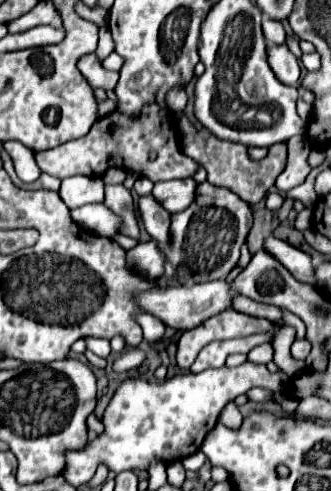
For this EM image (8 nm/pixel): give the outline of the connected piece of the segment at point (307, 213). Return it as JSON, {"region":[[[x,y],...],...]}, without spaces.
{"region":[[[305,208],[303,212],[298,213],[295,220],[295,228],[304,231],[313,225],[313,209]]]}

